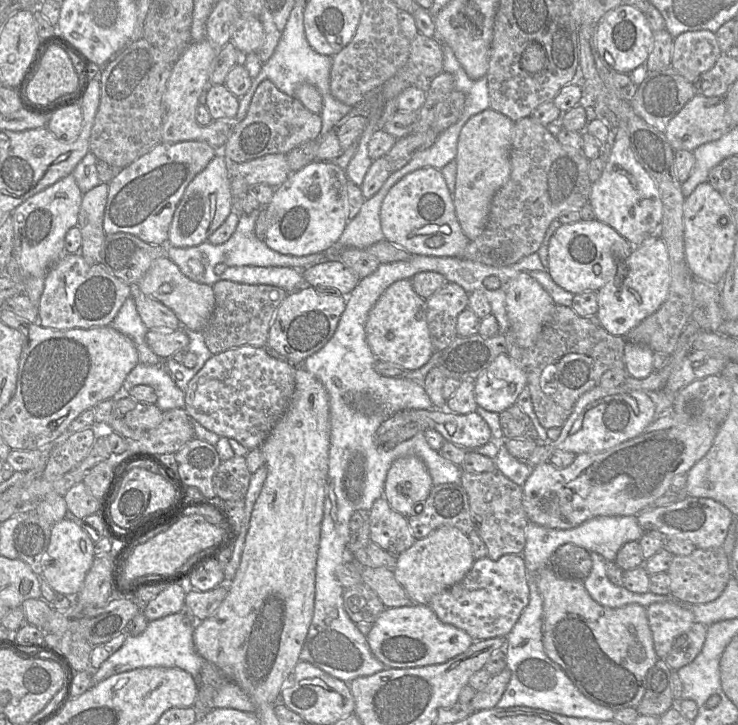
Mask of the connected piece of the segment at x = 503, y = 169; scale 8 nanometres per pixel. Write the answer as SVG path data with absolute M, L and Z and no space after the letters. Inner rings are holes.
M492 109L471 117L462 127L455 158L457 164L453 202L460 227L469 240L485 229L491 201L508 181L511 172L510 152L515 122Z

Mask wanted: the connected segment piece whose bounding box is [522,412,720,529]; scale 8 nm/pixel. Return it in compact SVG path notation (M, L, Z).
M670 412L662 416L658 416L639 436L599 453L584 453L576 455L574 461L565 468L557 468L550 462L539 464L534 467L531 475L522 486L522 503L527 518L530 522L546 528L571 529L598 516L636 516L655 500L668 492L670 484L675 476L687 473L701 458L706 455L713 444L719 427L720 425L711 420L686 420Z

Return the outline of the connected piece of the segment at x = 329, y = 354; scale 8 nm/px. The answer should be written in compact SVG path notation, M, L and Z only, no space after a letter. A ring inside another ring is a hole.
M535 252L523 257L518 262L496 267L480 262L464 259L462 257L435 257L435 256L412 256L409 260L392 263L380 263L378 268L369 276L361 278L358 285L346 297L346 307L342 313L338 326L329 341L316 353L306 358L303 364L296 367L303 367L325 386L329 394L330 406L330 449L328 462L328 477L326 483L326 494L324 502L324 514L320 531L320 543L316 562L315 579L315 605L314 614L304 641L299 659L307 661L327 672L333 677L350 683L360 676L368 676L386 668L371 651L367 638L362 634L355 622L351 620L344 608L343 592L344 587L336 577L336 568L348 557L348 542L350 540L349 521L352 514L358 510L370 510L374 501L384 497L384 484L388 470L392 463L402 457L417 456L425 463L434 485L452 483L461 485L461 469L458 465L443 458L438 451L429 446L424 433L417 433L412 438L399 443L392 449L384 449L375 442L375 433L379 426L395 413L403 410L426 410L432 409L433 404L427 395L423 383L407 377L386 377L374 370L377 361L366 341L365 324L370 310L373 308L382 293L394 282L402 279L411 279L420 272L437 272L445 277L448 282L454 282L461 286L467 293L480 290L484 293L491 306L491 314L495 316L498 323L498 334L505 334L509 329L509 320L506 314L506 290L508 282L522 272L532 270L545 271L539 255ZM487 277L497 277L500 280L500 287L494 290L487 289L484 280Z

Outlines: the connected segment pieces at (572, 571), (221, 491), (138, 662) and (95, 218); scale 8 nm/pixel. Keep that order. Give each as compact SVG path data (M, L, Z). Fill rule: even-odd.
M568 543L555 550L550 567L561 578L584 580L591 571L592 559L586 549Z
M235 455L221 462L213 476L216 497L223 501L244 498L250 478L245 457Z
M179 613L170 614L170 615L163 617L163 618L149 621L147 624L147 627L145 628L145 630L141 634L139 634L137 636L127 636L124 643L122 644L122 646L115 653L113 653L110 657L108 657L100 665L99 668L97 668L96 670L92 670L92 685L96 684L100 681L103 681L103 680L115 675L115 674L119 674L122 672L126 672L126 671L130 671L130 670L134 670L134 669L138 669L138 668L146 668L146 667L164 667L164 668L180 668L184 671L187 671L192 676L194 676L196 679L198 679L198 690L199 690L199 674L200 674L200 670L201 670L201 667L203 665L203 662L205 660L197 653L197 651L195 649L194 642L193 642L194 627L195 627L195 625L191 625L189 622L185 622Z
M100 183L83 195L78 215L78 227L82 234L80 254L89 264L99 264L105 241L104 213L109 184Z

